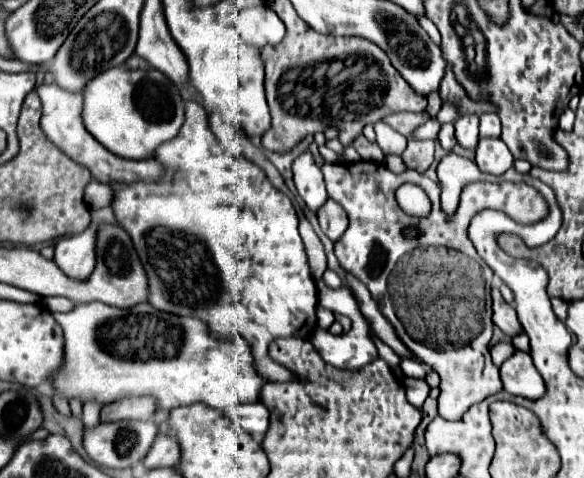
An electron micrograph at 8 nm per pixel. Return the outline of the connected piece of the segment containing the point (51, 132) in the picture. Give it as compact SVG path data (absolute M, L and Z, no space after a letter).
M39 84L37 86L37 94L41 98L43 104L43 116L41 116L41 128L47 134L47 138L59 146L67 156L75 158L75 162L87 166L93 174L95 180L109 184L111 180L119 180L119 182L139 182L139 180L157 180L165 170L161 168L161 164L157 160L151 158L143 160L143 162L131 162L125 158L117 158L115 154L111 154L105 146L101 146L83 126L81 122L81 106L83 106L83 98L81 92L69 92L59 88L57 84Z

